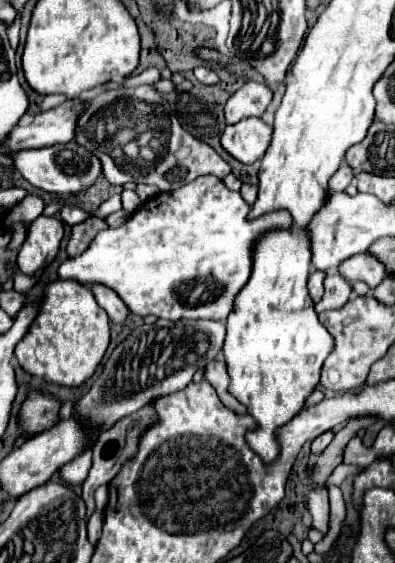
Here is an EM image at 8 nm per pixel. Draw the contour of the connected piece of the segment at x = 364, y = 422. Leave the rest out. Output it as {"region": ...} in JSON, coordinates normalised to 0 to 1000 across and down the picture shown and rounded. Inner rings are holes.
{"region":[[[927,741],[927,744],[886,744],[886,751],[876,751],[871,762],[861,762],[841,787],[810,805],[795,812],[795,837],[785,844],[785,851],[800,858],[800,861],[820,861],[820,854],[830,851],[830,844],[841,840],[846,829],[856,829],[866,822],[866,805],[871,805],[871,794],[881,790],[881,783],[911,766],[911,762],[927,762],[937,758],[947,748],[957,748],[952,741]]]}

